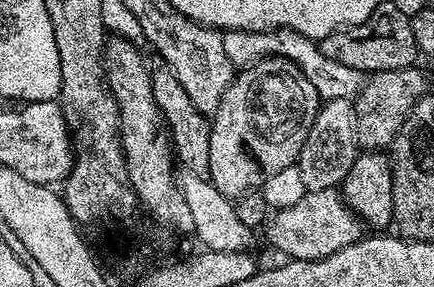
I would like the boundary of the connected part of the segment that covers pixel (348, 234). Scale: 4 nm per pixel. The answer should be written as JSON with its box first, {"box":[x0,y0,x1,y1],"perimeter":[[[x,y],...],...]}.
{"box":[267,189,362,261],"perimeter":[[[323,189],[313,193],[305,192],[294,207],[275,210],[267,222],[268,241],[285,258],[294,261],[317,261],[350,247],[362,236],[362,222],[354,210],[344,201],[341,190]]]}

